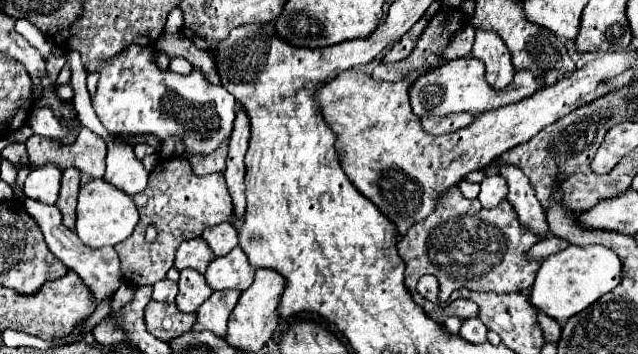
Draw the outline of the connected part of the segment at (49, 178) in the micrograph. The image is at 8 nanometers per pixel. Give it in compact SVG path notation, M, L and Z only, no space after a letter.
M44 165L42 169L32 169L24 183L26 197L46 205L54 205L58 199L60 177L62 171L56 165Z

